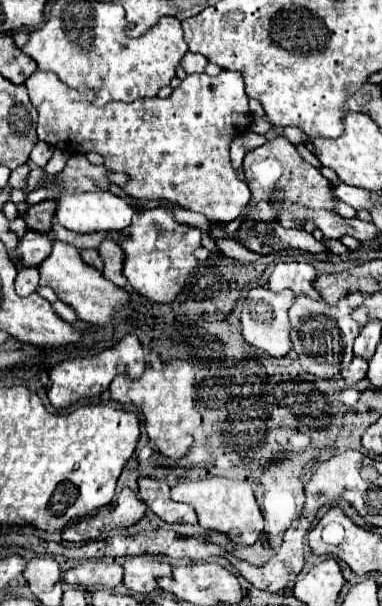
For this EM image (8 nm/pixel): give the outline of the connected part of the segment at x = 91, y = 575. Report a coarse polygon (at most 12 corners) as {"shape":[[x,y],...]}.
{"shape":[[87,559],[65,573],[65,583],[113,589],[123,567]]}

